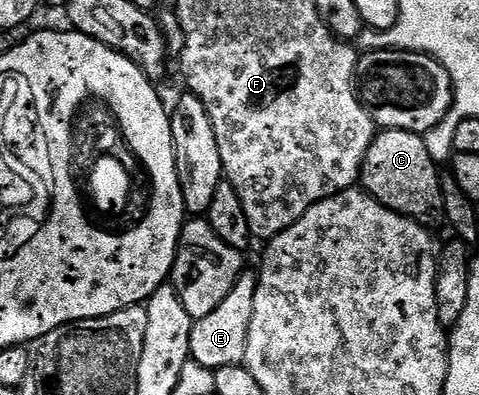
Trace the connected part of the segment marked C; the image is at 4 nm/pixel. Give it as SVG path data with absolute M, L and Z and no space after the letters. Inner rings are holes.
M380 129L363 161L362 189L383 206L435 228L444 221L440 167L429 156L422 137L404 130Z

